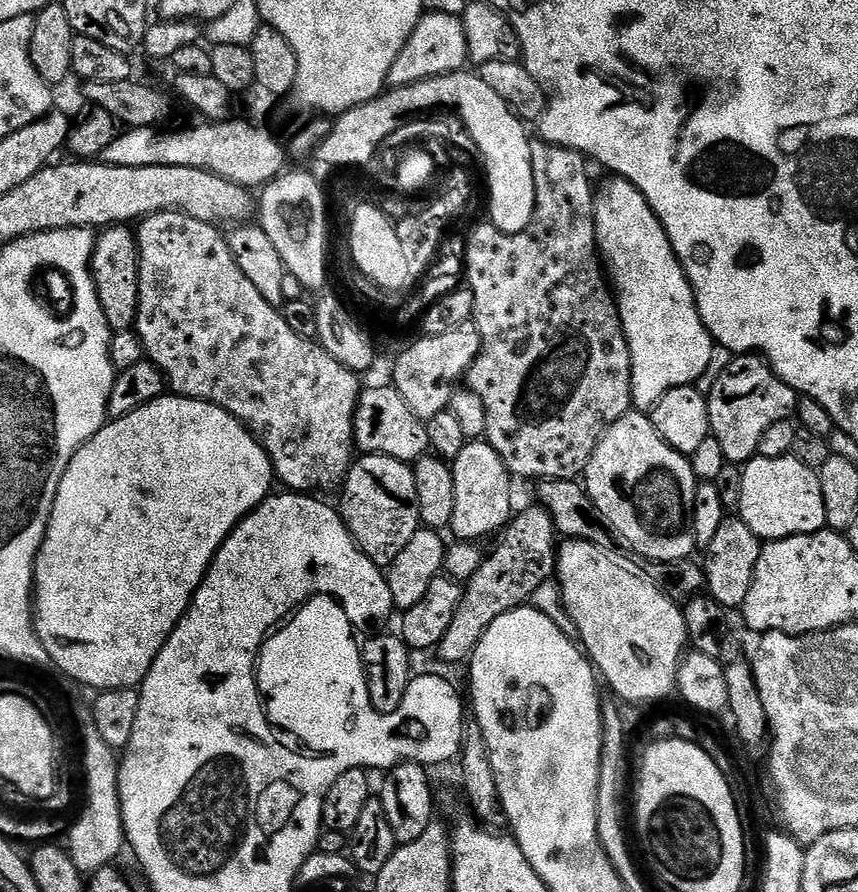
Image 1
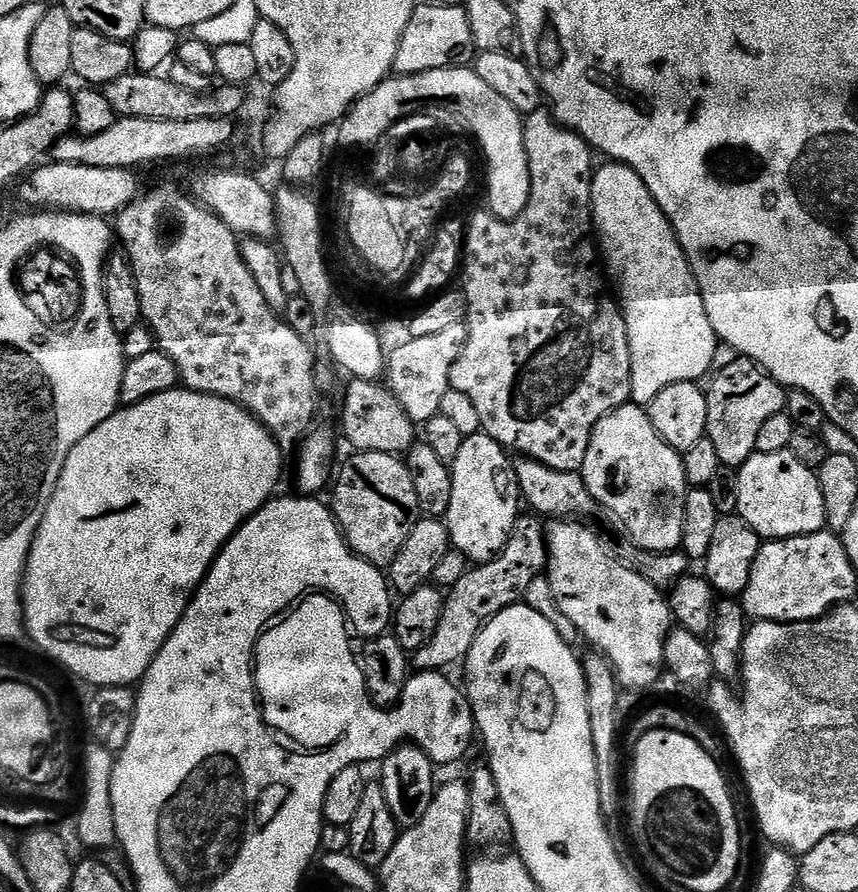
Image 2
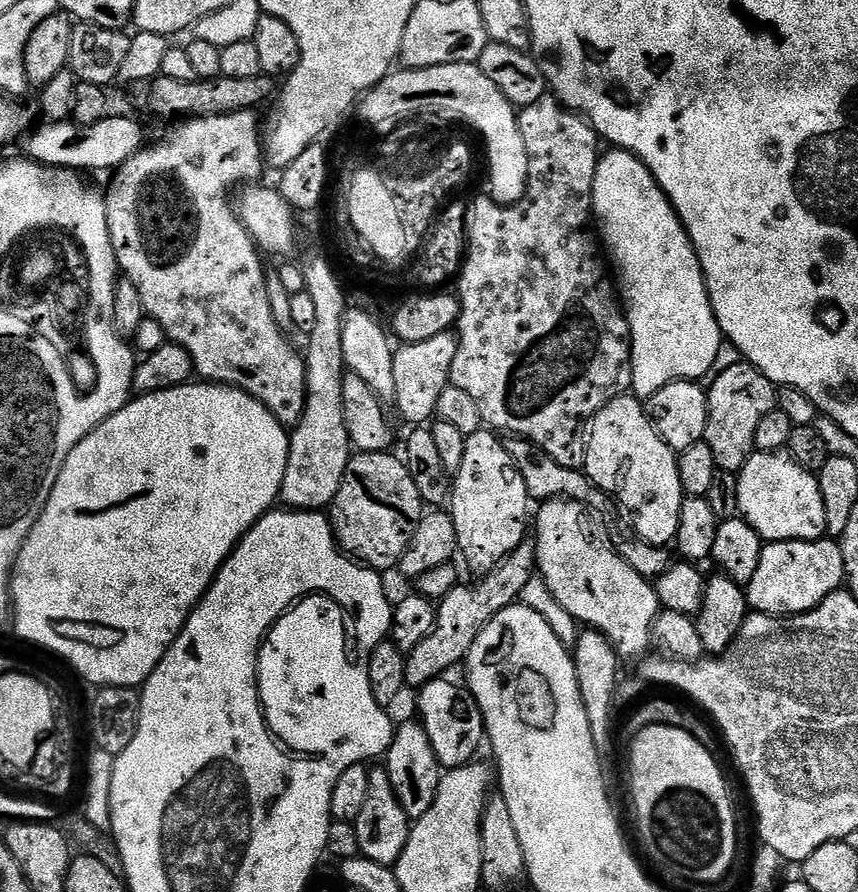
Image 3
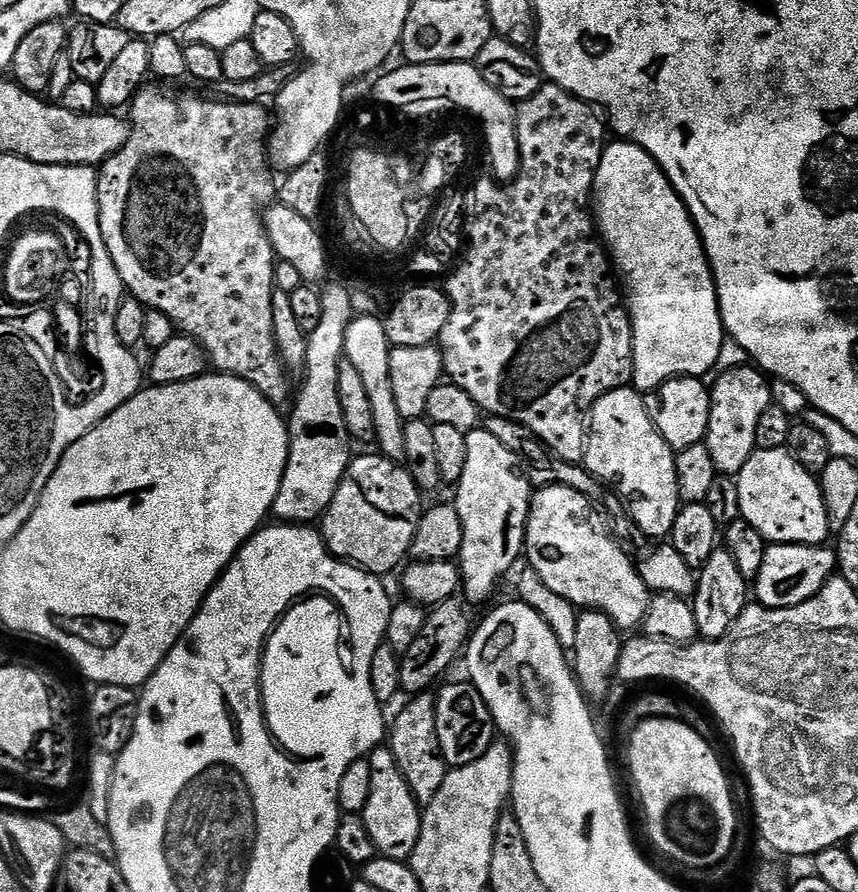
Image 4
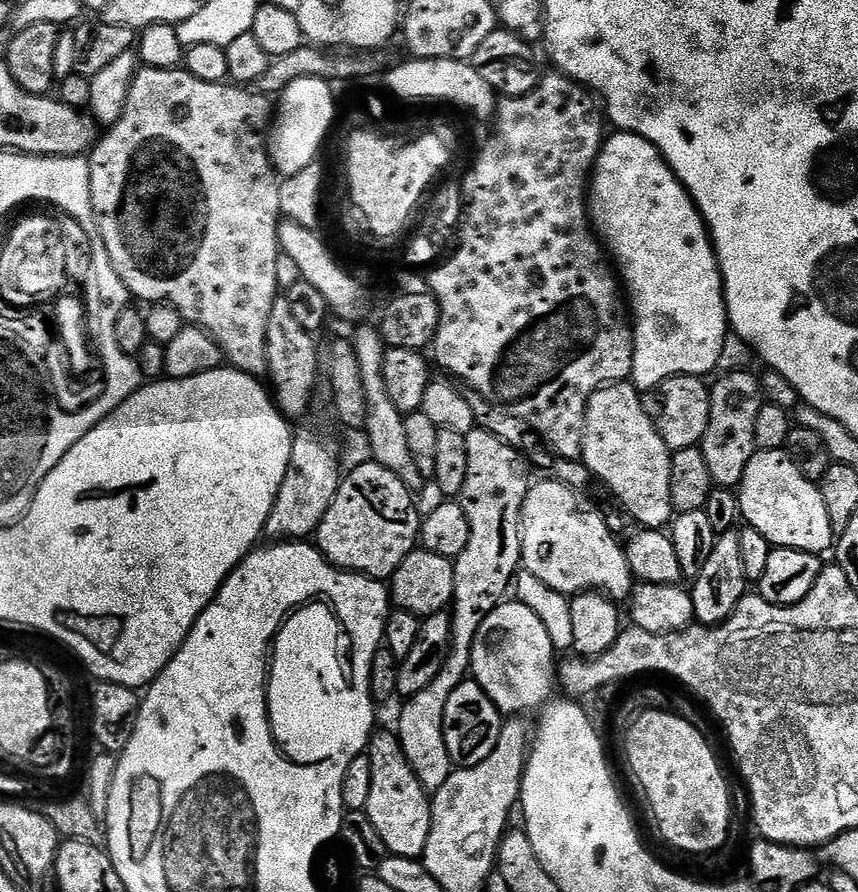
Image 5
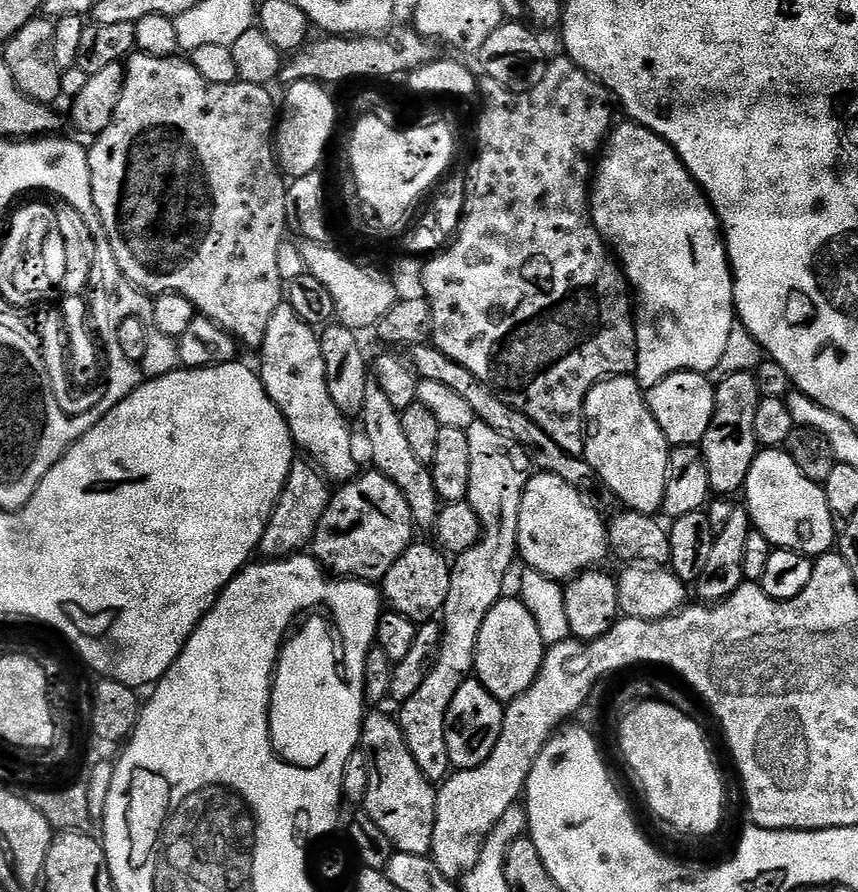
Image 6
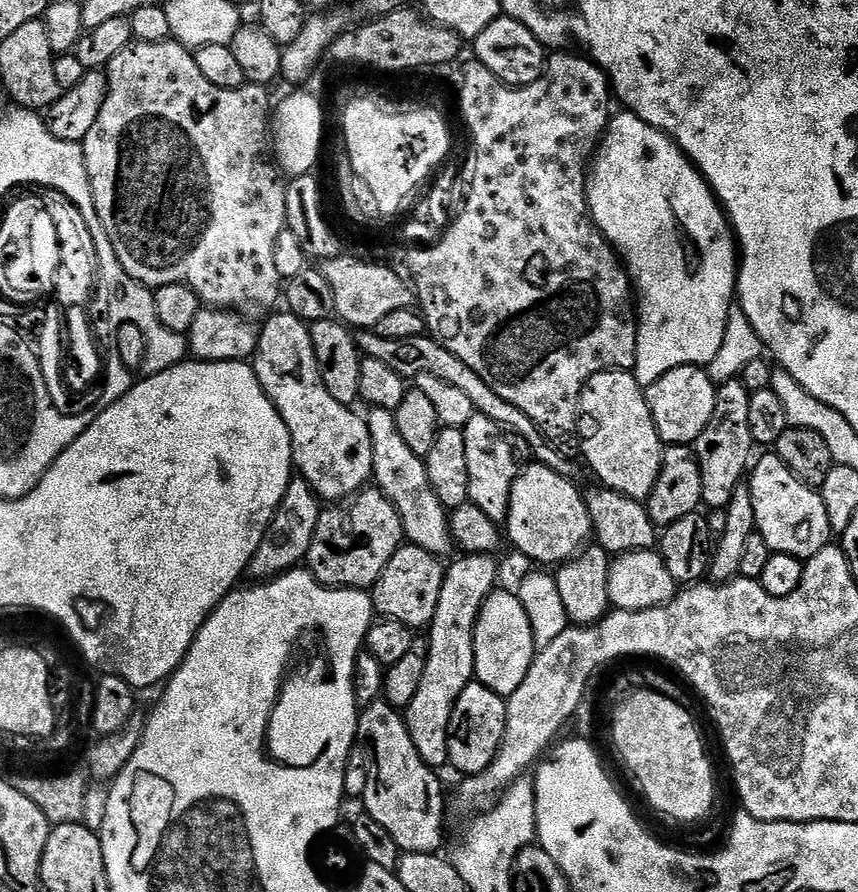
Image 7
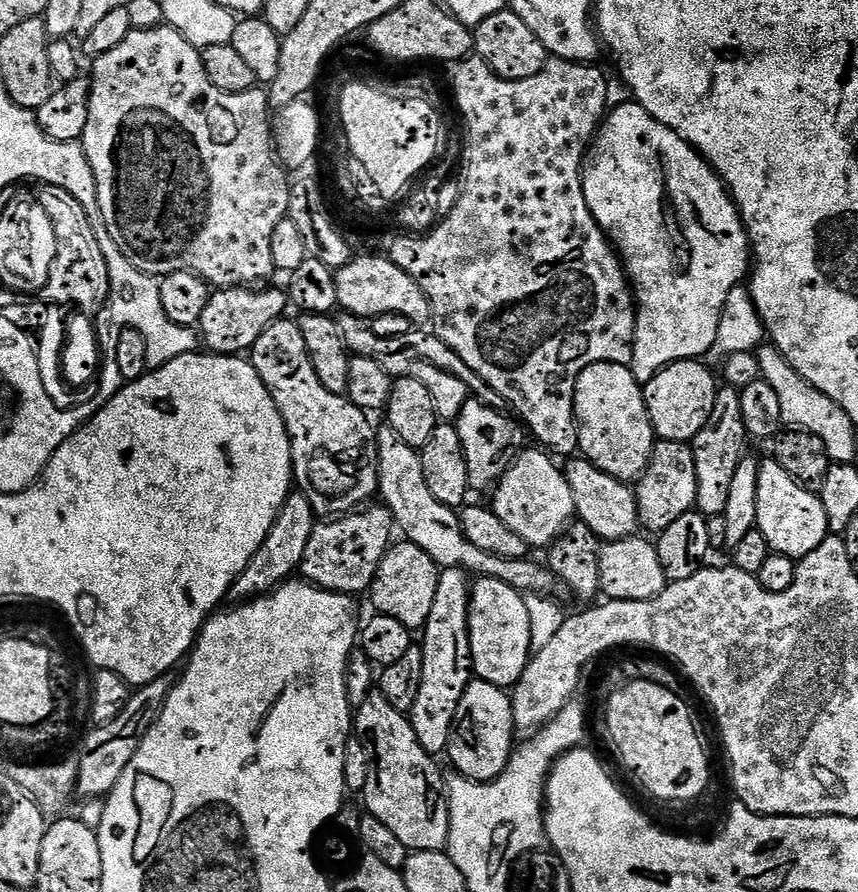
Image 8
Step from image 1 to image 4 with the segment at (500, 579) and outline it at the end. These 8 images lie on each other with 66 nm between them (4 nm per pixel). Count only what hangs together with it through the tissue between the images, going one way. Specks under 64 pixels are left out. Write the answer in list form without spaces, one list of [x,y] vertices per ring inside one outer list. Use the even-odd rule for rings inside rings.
[[[453,598],[442,602],[437,608],[431,609],[426,618],[426,626],[418,634],[418,639],[406,650],[400,658],[402,670],[401,689],[408,694],[419,694],[429,691],[435,680],[443,681],[452,663],[461,659],[462,653],[467,649],[469,639],[474,631],[474,619],[470,613],[469,605],[463,599]]]

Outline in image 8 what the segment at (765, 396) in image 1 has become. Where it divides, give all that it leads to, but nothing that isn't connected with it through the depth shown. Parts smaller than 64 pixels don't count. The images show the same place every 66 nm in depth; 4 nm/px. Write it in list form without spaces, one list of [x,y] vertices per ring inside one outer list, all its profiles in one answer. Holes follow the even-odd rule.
[[[727,386],[721,387],[714,398],[714,410],[706,426],[690,441],[696,471],[696,508],[705,518],[724,515],[734,474],[738,474],[738,462],[742,462],[746,455],[744,443],[749,443],[749,440],[746,422],[742,420],[739,391]]]

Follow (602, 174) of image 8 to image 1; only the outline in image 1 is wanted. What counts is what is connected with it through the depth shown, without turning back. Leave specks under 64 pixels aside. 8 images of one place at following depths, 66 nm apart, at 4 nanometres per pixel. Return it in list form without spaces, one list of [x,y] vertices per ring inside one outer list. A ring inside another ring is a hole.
[[[620,176],[605,179],[595,189],[596,197],[596,247],[602,257],[603,267],[610,277],[616,303],[620,305],[620,321],[628,339],[632,355],[632,402],[637,409],[651,410],[672,388],[687,388],[695,385],[696,379],[710,363],[714,341],[708,327],[698,314],[696,296],[682,270],[680,260],[670,246],[670,238],[658,222],[650,202],[633,184]]]

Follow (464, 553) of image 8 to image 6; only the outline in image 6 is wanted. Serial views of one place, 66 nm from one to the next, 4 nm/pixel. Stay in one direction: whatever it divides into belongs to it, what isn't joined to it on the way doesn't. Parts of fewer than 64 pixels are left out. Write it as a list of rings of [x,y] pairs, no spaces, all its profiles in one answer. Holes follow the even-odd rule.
[[[369,379],[366,386],[366,406],[360,411],[359,423],[364,423],[364,436],[368,439],[368,448],[372,451],[371,467],[382,473],[394,486],[402,490],[406,502],[410,506],[413,525],[431,529],[436,523],[436,515],[440,513],[442,501],[440,495],[434,490],[434,478],[431,467],[422,462],[412,453],[412,449],[402,430],[401,412],[390,406],[390,398],[382,394],[378,382]]]

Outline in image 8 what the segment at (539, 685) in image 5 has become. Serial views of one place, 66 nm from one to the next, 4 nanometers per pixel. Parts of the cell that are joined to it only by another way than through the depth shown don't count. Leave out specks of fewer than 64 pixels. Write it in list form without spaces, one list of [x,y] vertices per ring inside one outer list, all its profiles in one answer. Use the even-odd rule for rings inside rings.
[[[492,576],[477,579],[472,585],[468,629],[475,675],[491,684],[499,684],[505,690],[515,686],[533,655],[530,650],[530,614],[526,614],[525,597]]]

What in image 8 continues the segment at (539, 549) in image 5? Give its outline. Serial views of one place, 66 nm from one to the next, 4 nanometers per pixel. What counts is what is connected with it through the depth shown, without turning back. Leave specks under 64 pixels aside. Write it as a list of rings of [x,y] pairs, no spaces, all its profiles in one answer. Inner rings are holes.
[[[521,451],[509,463],[504,477],[491,493],[490,507],[499,520],[506,522],[506,526],[518,534],[518,538],[525,540],[529,549],[544,550],[569,531],[576,507],[574,494],[570,494],[570,482],[566,482],[559,467],[556,469],[557,461],[547,451],[536,451],[540,452]]]

